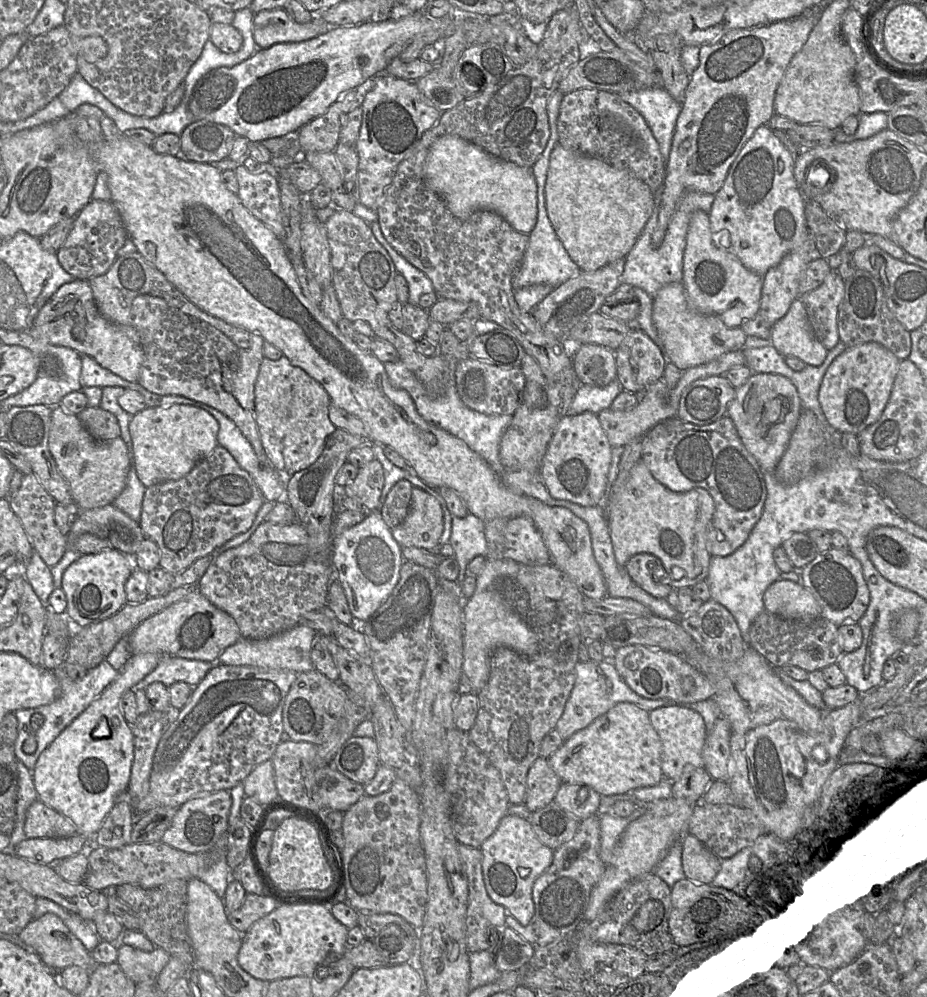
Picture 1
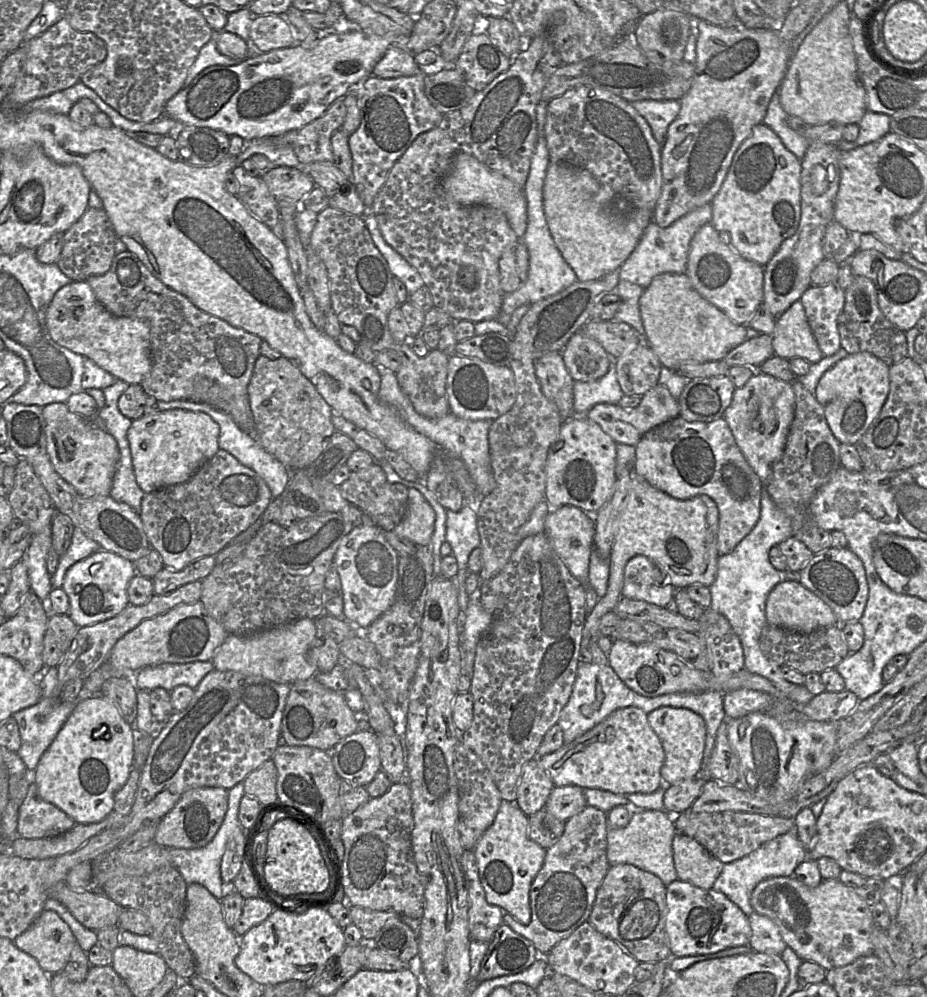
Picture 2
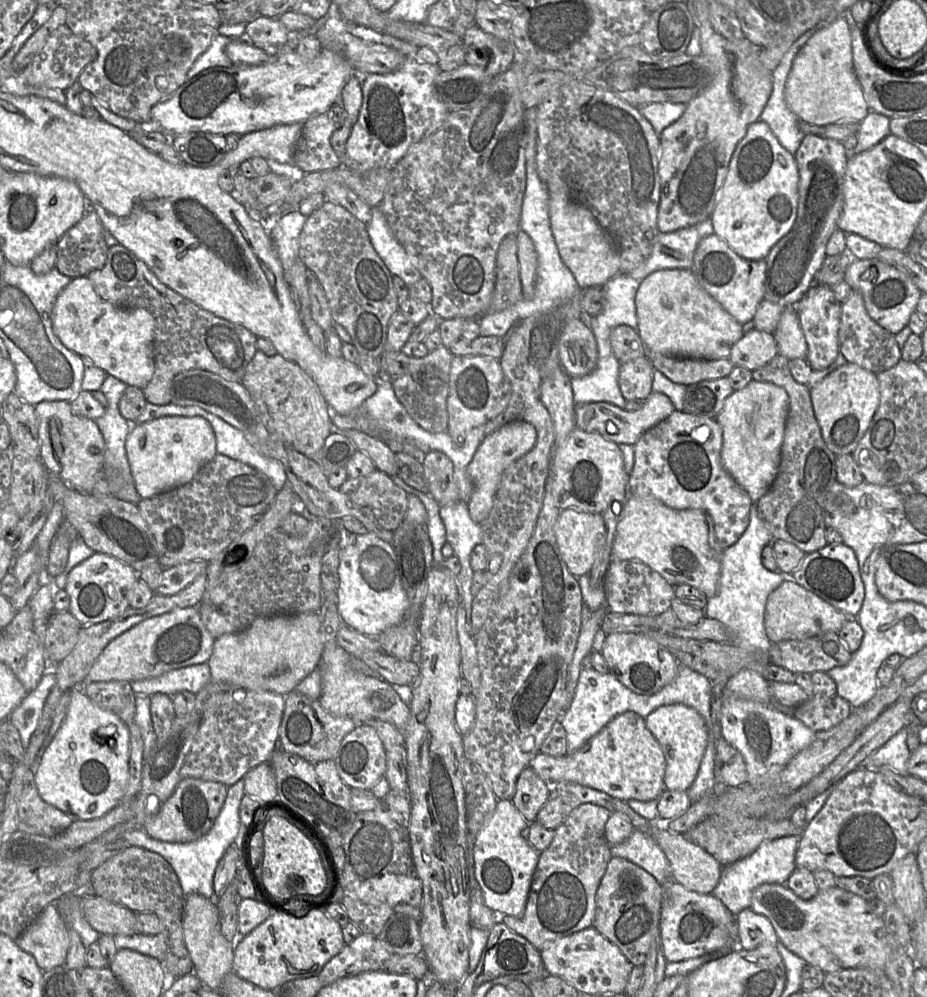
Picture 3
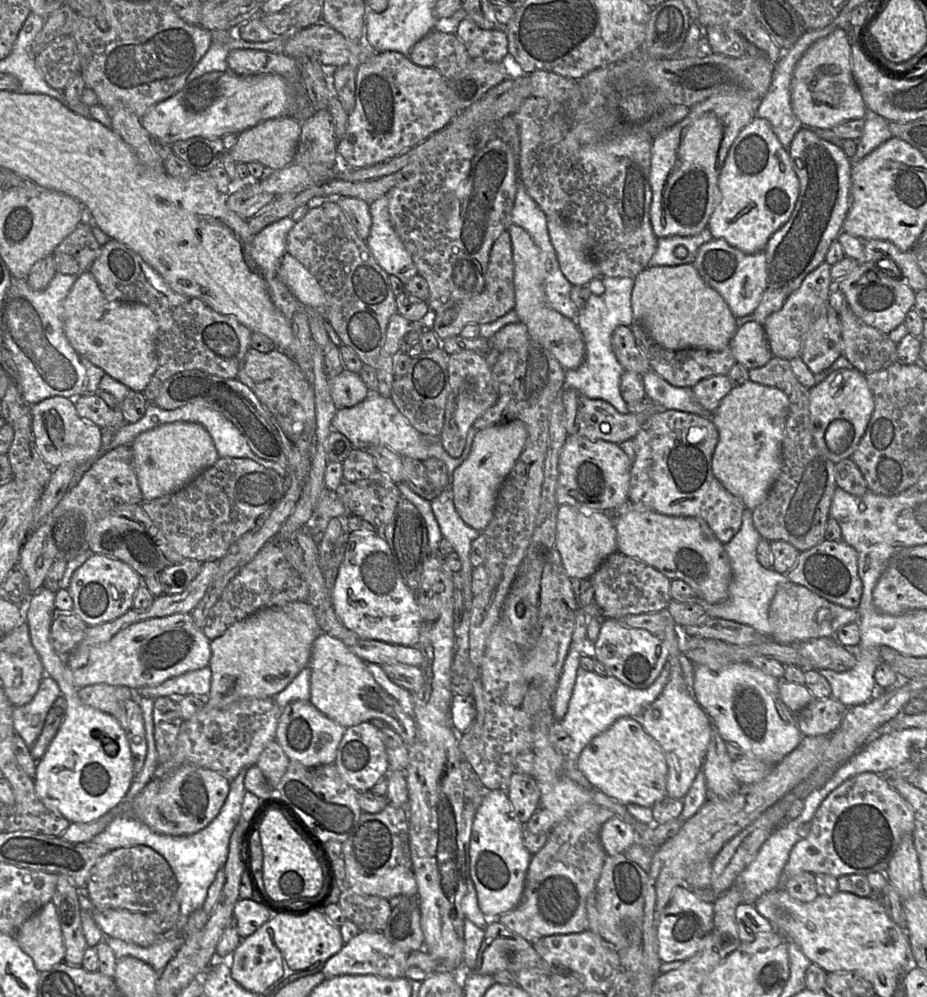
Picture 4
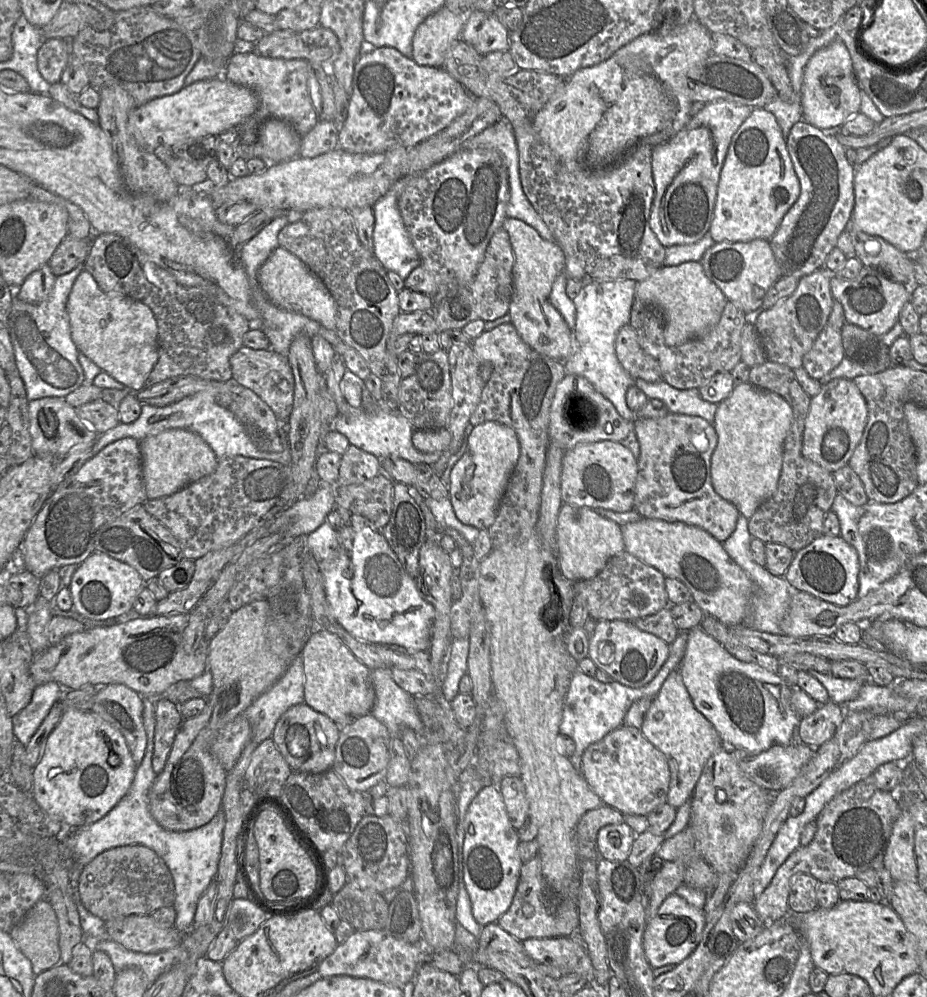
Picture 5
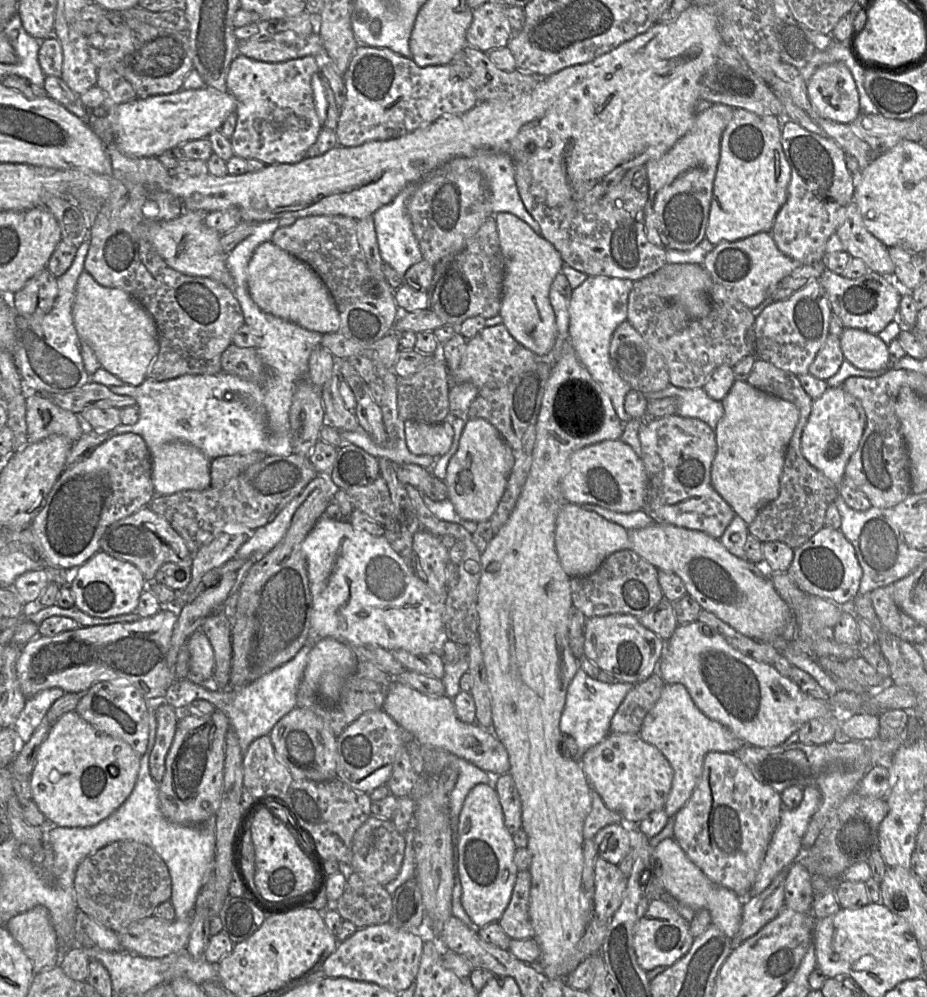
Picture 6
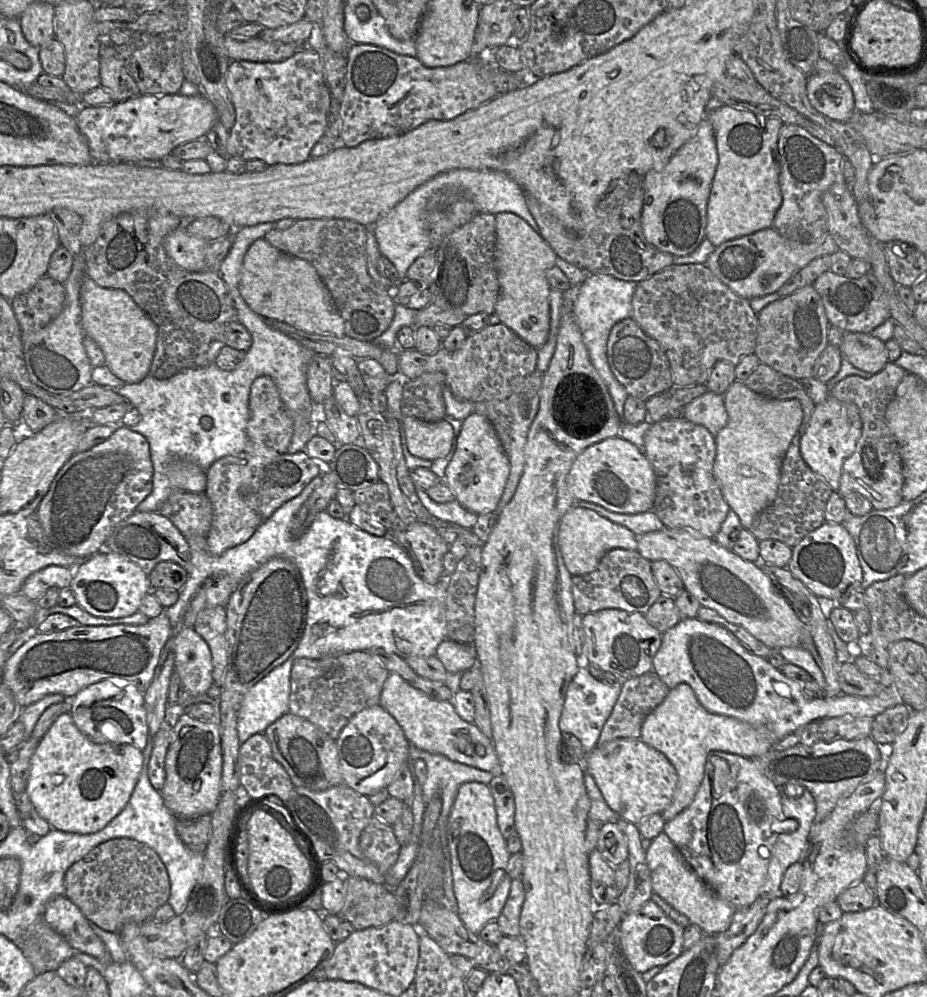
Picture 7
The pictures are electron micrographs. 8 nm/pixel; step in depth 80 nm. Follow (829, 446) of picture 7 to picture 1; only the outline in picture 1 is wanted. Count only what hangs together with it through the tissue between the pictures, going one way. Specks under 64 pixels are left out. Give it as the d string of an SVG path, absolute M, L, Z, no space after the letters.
M876 342L847 347L828 367L819 389L819 403L828 423L839 433L858 435L881 416L891 394L899 360Z

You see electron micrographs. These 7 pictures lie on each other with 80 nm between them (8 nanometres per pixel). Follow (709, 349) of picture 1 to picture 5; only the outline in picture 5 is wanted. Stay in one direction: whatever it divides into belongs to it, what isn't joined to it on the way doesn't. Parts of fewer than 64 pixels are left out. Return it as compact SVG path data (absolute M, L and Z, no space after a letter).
M700 261L660 267L646 279L637 282L635 300L660 313L665 342L669 346L679 346L705 335L719 322L728 301L718 286L706 276Z

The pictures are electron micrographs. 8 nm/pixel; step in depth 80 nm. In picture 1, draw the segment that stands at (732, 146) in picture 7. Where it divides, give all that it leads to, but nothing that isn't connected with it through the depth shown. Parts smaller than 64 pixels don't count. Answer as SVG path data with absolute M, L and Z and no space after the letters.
M767 125L758 127L732 163L709 212L713 235L727 231L727 251L763 276L808 237L805 198L794 177L795 157Z

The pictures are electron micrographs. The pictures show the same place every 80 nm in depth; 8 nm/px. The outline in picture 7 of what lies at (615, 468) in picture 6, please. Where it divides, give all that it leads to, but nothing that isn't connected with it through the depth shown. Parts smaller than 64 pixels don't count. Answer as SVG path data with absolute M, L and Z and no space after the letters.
M619 435L587 447L573 462L566 481L575 501L589 501L610 511L625 514L653 509L656 495L655 472L645 454Z

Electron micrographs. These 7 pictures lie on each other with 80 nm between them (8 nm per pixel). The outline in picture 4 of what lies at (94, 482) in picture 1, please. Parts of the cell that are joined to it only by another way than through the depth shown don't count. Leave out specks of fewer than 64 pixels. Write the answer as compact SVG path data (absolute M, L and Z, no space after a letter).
M46 398L31 406L31 415L35 446L44 462L52 469L66 462L85 463L101 450L101 428L82 419L73 401L68 398Z

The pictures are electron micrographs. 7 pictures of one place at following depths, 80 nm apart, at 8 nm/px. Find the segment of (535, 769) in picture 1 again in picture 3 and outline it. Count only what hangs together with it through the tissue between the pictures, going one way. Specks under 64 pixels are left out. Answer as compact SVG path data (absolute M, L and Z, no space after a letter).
M527 766L519 774L512 803L528 823L536 820L540 809L550 797L551 784Z

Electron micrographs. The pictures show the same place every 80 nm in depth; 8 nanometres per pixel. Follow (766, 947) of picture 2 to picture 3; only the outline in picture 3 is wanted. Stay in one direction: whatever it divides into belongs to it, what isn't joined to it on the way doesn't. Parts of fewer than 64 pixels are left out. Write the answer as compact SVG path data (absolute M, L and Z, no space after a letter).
M750 907L736 915L739 948L753 950L759 946L776 946L778 936L765 916L755 913Z

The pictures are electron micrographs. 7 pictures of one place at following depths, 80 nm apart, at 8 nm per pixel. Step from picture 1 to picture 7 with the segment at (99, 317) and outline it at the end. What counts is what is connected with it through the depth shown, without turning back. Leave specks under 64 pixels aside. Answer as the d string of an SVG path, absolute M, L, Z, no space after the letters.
M85 275L80 288L80 306L85 336L101 348L105 365L116 377L124 383L134 384L150 374L156 350L157 327L125 291L100 287Z

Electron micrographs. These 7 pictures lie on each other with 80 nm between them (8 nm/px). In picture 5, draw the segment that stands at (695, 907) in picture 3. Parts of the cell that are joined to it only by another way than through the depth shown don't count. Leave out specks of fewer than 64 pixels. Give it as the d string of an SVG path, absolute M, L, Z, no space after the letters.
M675 892L669 895L659 907L656 916L647 922L643 933L643 949L650 966L654 969L682 962L698 945L705 925L706 917L701 909L690 905Z

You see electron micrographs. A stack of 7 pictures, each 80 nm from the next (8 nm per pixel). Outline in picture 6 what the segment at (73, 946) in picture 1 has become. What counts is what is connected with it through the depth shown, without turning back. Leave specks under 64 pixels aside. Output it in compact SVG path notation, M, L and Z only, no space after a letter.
M38 905L13 917L6 925L8 932L31 960L34 974L50 969L59 964L60 947L55 928L50 921L48 909Z

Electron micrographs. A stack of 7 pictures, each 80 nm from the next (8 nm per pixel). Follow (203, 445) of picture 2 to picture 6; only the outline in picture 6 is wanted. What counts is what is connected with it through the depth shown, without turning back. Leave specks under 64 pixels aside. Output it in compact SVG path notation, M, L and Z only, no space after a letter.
M170 442L160 446L152 457L152 484L157 496L186 490L204 490L210 486L210 461L198 448L185 442Z

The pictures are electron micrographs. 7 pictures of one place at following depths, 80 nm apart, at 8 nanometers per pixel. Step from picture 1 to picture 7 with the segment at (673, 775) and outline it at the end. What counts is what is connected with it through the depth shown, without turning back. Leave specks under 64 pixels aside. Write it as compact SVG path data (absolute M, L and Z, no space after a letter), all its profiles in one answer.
M686 683L669 689L664 701L645 718L640 739L664 754L678 774L672 801L662 813L665 822L673 819L692 803L703 780L705 763L711 752L722 751L755 759L772 749L776 743L765 727L756 727L729 716L707 711Z

